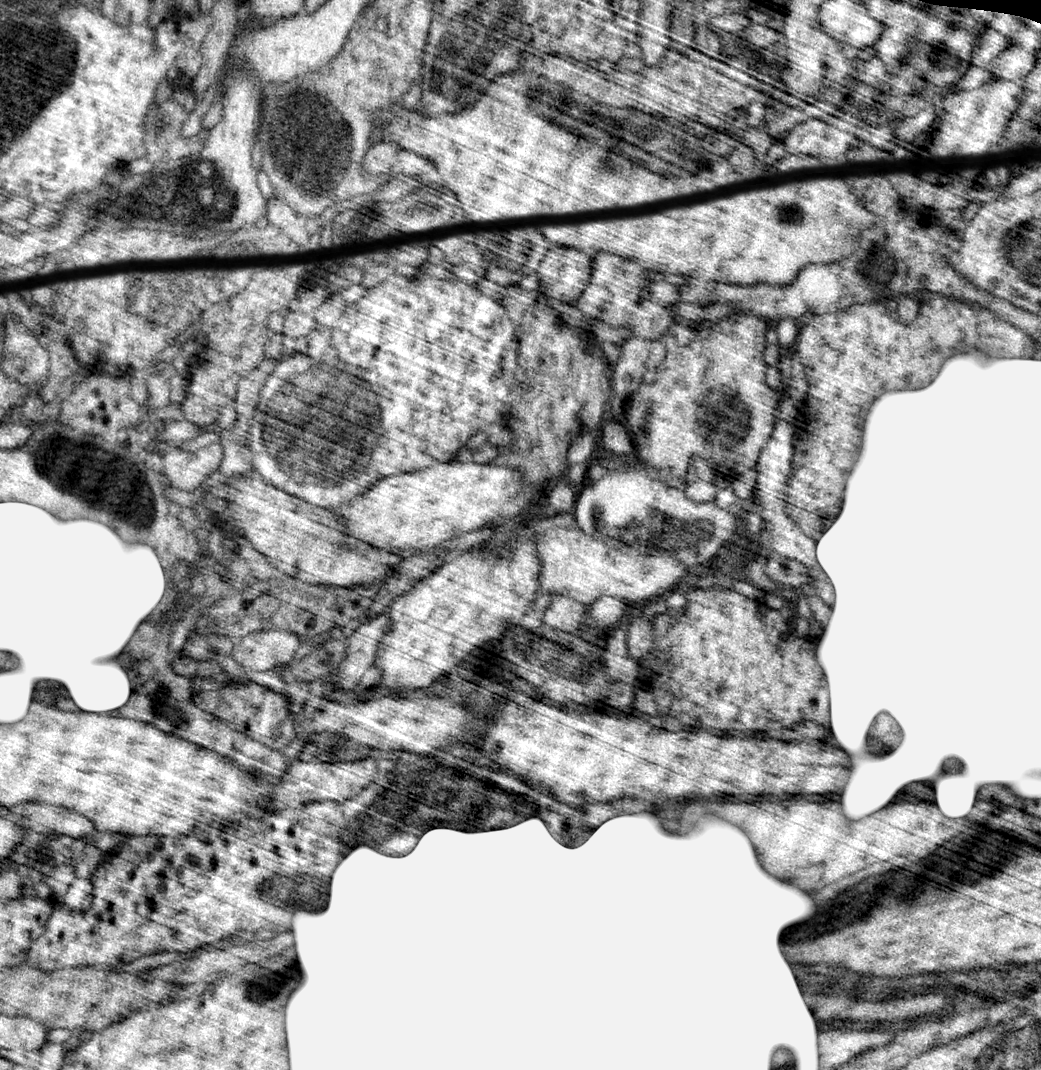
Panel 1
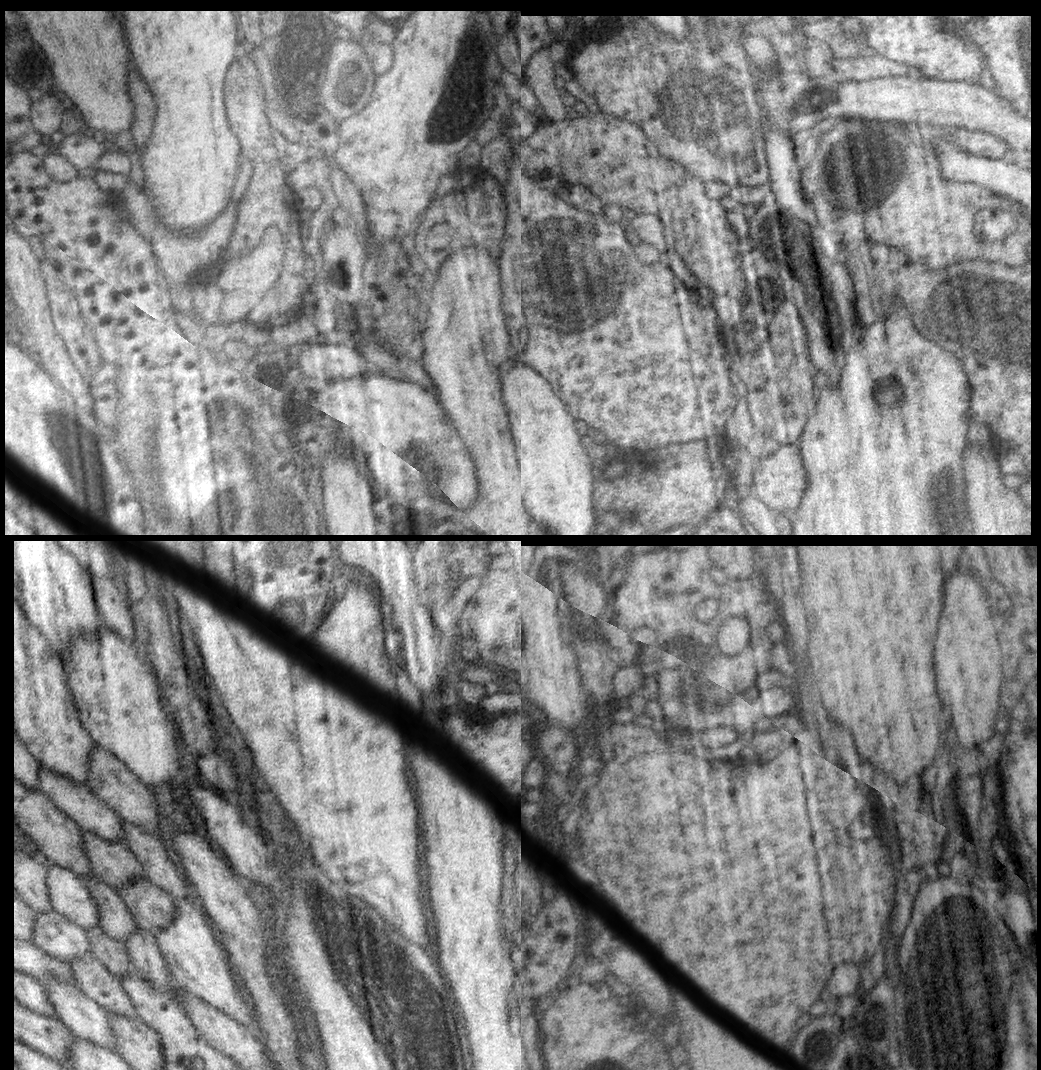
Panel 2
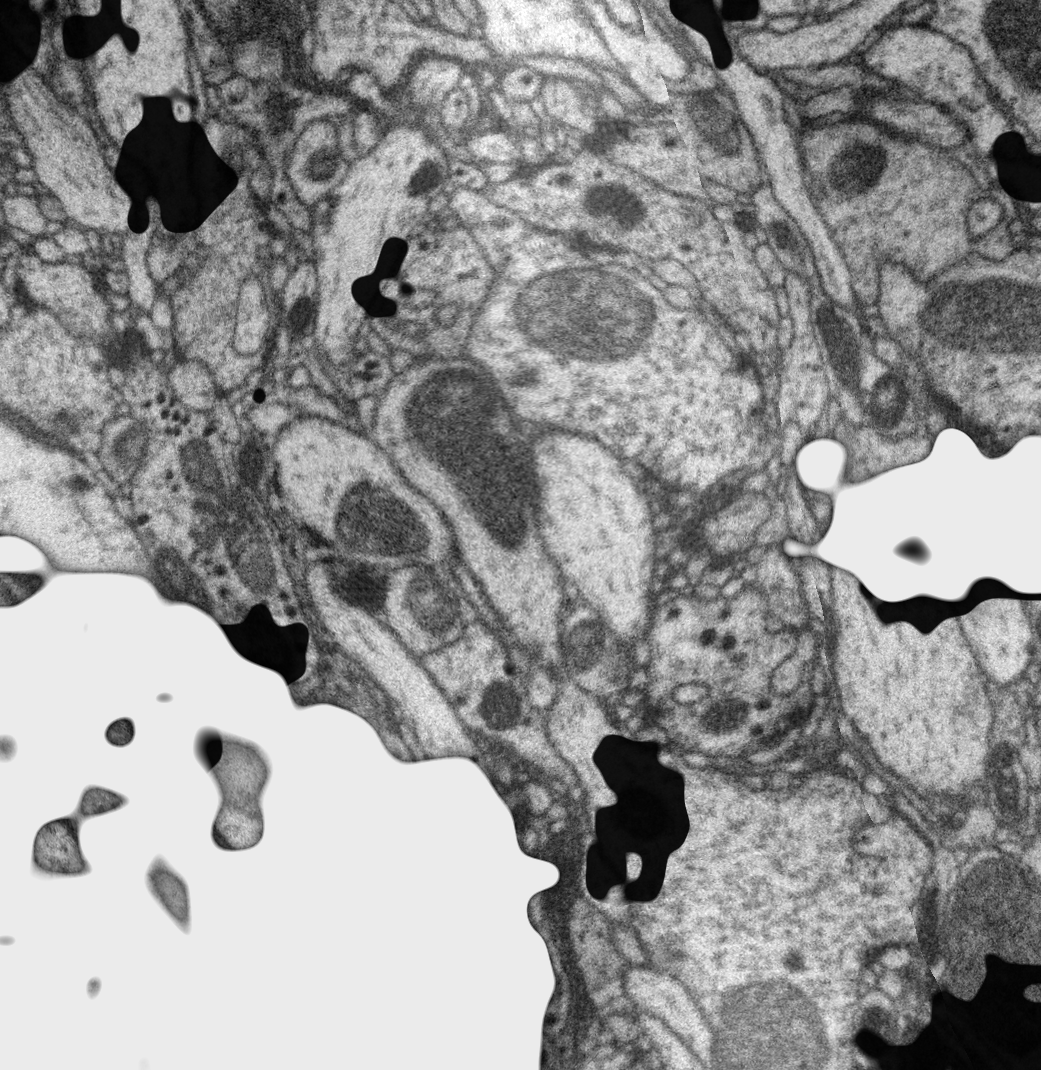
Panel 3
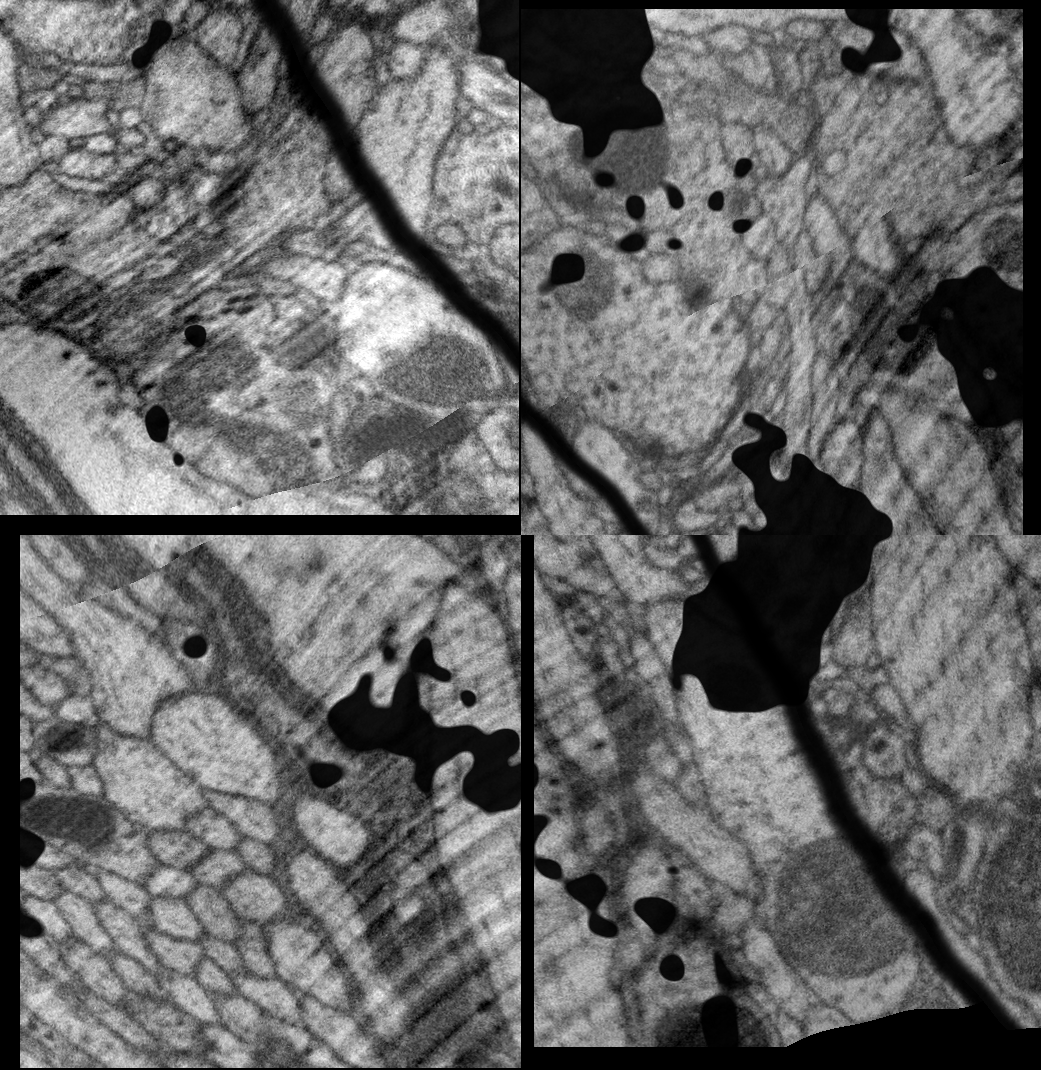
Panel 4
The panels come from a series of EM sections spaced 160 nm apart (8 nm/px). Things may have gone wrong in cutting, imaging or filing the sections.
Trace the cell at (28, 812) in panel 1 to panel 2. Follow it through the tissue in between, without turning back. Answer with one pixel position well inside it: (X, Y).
(145, 105)

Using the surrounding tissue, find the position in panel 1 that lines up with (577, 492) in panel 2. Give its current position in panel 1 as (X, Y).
(531, 470)

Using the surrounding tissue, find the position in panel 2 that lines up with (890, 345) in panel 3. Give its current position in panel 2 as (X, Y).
(896, 347)

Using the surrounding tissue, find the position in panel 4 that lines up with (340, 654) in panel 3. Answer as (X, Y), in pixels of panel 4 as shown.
(427, 471)

